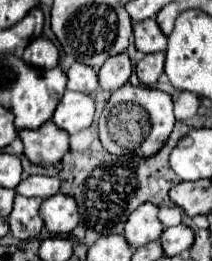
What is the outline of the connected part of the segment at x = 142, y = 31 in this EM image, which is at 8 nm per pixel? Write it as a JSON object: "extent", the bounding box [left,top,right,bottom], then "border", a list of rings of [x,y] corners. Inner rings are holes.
{"extent":[133,18,167,54],"border":[[[153,18],[141,20],[133,26],[135,32],[135,48],[143,54],[147,52],[165,52],[167,48],[167,36],[161,32],[157,22]]]}

